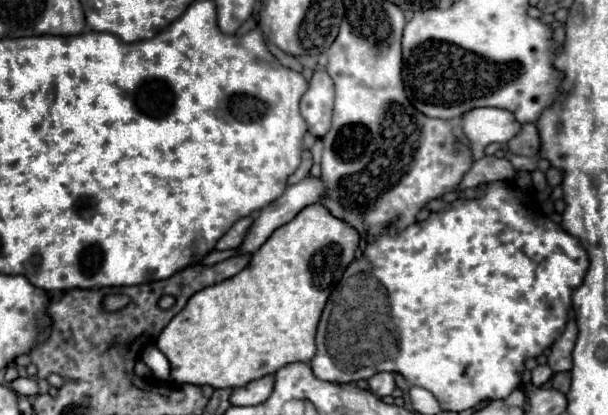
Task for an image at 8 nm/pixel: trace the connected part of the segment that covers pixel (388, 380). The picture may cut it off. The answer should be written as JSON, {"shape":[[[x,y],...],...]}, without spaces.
{"shape":[[[380,372],[380,374],[372,376],[372,378],[368,380],[368,384],[370,384],[370,390],[372,390],[376,396],[380,396],[380,398],[392,394],[392,390],[396,388],[394,376],[392,376],[390,372]]]}

